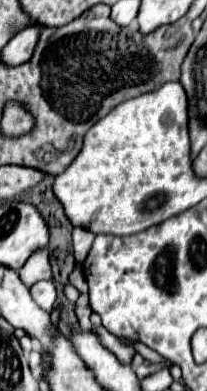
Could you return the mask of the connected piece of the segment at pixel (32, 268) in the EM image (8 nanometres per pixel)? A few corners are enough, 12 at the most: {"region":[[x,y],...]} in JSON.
{"region":[[37,250],[19,270],[19,278],[29,288],[52,278],[49,252]]}

